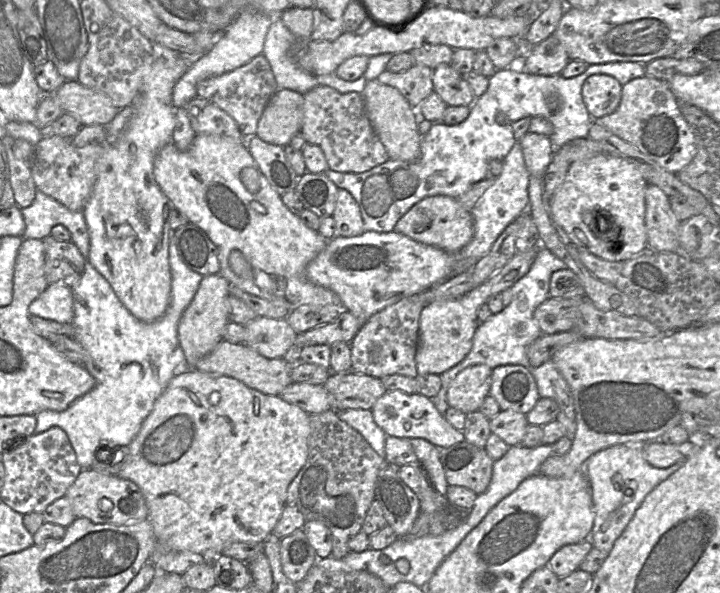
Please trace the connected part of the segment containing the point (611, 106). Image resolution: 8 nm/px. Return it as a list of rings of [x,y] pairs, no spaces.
[[[606,74],[590,75],[582,85],[582,99],[592,119],[613,113],[621,101],[622,85]]]

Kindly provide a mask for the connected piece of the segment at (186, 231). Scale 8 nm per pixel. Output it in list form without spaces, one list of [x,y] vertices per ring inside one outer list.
[[[189,222],[172,231],[172,238],[188,268],[203,277],[219,274],[218,248],[201,228]]]

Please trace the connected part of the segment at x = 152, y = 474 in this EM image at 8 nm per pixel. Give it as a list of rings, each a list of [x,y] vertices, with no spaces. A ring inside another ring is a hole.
[[[186,366],[177,372],[154,403],[138,434],[129,444],[129,457],[117,475],[135,483],[145,498],[148,520],[156,538],[155,555],[163,555],[169,551],[190,551],[213,561],[223,549],[233,543],[264,543],[269,538],[286,506],[288,487],[307,461],[310,434],[310,415],[300,407],[279,396],[263,394],[232,377],[207,374]]]

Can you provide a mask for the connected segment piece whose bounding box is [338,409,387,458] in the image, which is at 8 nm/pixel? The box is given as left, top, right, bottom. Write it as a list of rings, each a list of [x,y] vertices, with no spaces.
[[[347,409],[338,411],[339,418],[359,432],[375,452],[385,458],[386,434],[375,423],[372,410]]]

